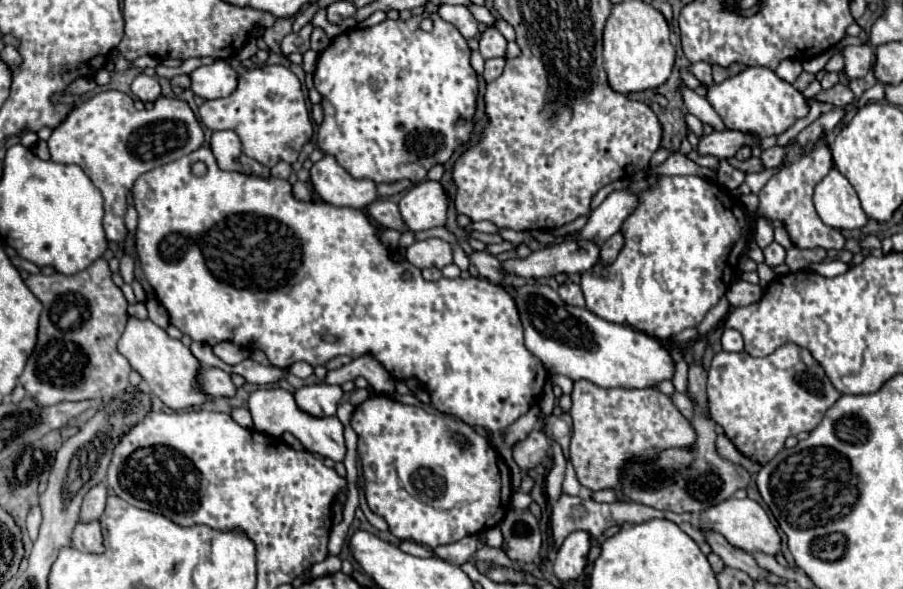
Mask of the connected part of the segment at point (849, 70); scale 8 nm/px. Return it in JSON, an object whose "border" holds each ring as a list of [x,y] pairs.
{"border":[[[867,44],[847,46],[845,56],[845,74],[847,78],[863,78],[873,66],[873,50]]]}

